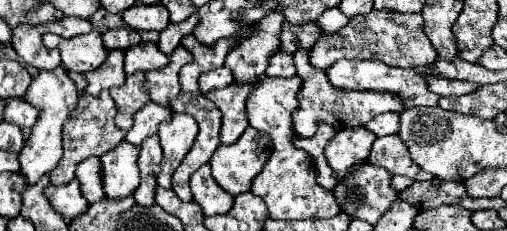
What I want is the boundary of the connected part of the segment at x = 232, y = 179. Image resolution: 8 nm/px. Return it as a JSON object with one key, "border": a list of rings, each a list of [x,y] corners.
{"border":[[[248,127],[242,137],[232,143],[232,145],[220,145],[216,149],[216,153],[212,155],[210,159],[210,165],[212,165],[212,177],[218,181],[220,187],[224,187],[230,195],[240,195],[240,193],[246,193],[250,191],[252,187],[252,179],[262,171],[262,167],[266,165],[266,161],[270,159],[270,153],[272,153],[272,141],[268,135],[264,133],[258,133],[256,129]]]}

